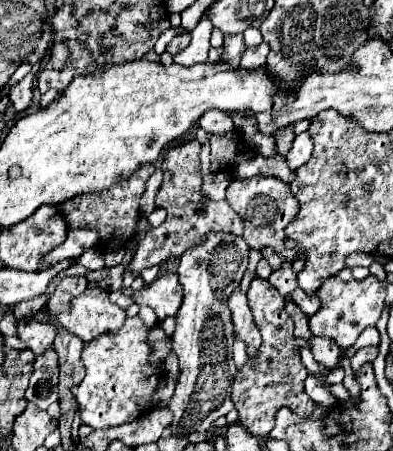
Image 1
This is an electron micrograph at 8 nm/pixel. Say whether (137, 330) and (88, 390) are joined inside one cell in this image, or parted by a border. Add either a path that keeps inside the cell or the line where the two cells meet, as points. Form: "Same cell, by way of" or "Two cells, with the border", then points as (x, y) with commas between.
Same cell, by way of (114, 358)

